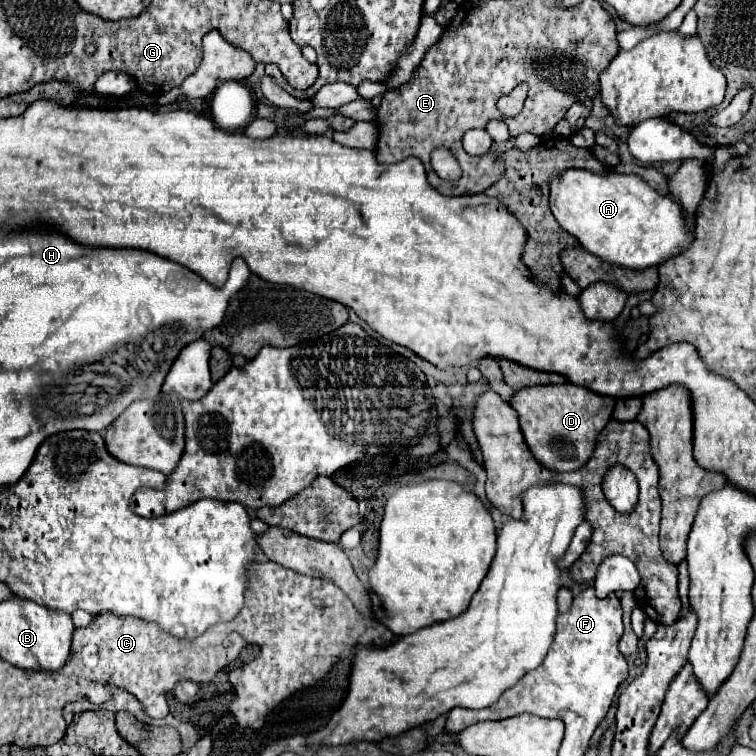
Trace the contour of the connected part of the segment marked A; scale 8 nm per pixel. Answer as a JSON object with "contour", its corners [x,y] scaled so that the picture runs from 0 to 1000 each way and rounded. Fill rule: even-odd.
{"contour":[[[774,224],[745,226],[742,234],[737,231],[726,239],[726,271],[737,295],[750,308],[755,308],[779,335],[832,356],[856,356],[872,351],[874,345],[882,345],[911,329],[919,316],[917,306],[909,303],[901,274],[885,261],[874,261],[840,229],[819,229],[811,224],[800,229],[784,229]]]}

